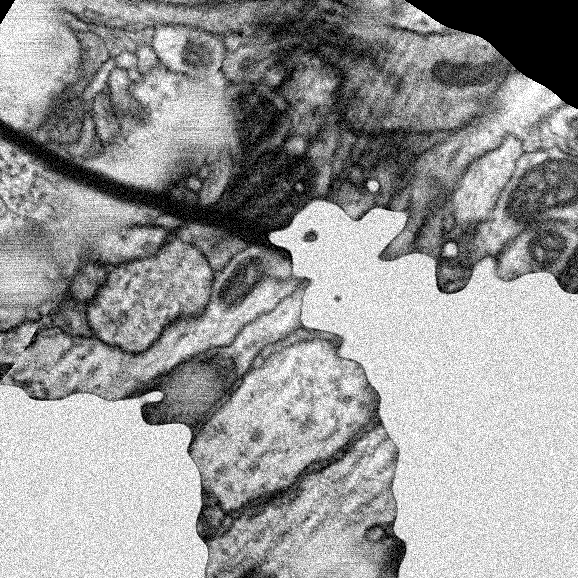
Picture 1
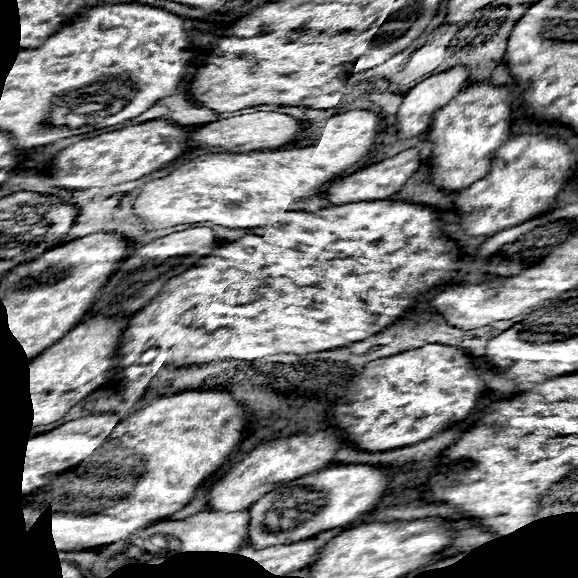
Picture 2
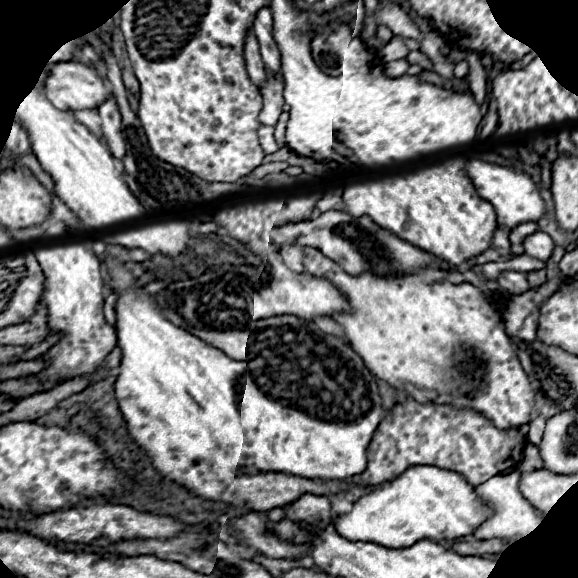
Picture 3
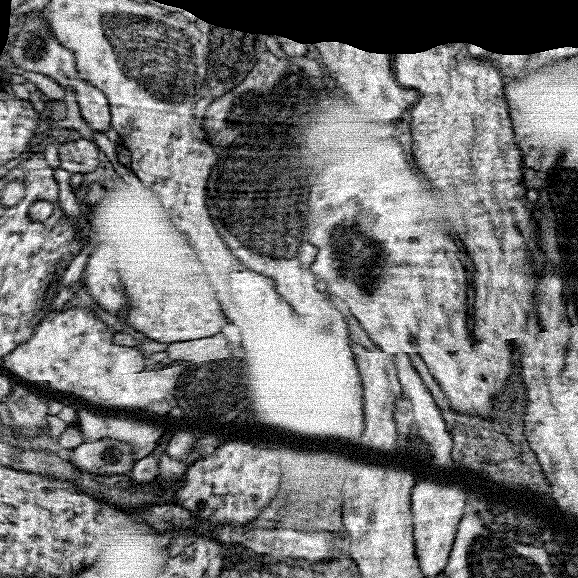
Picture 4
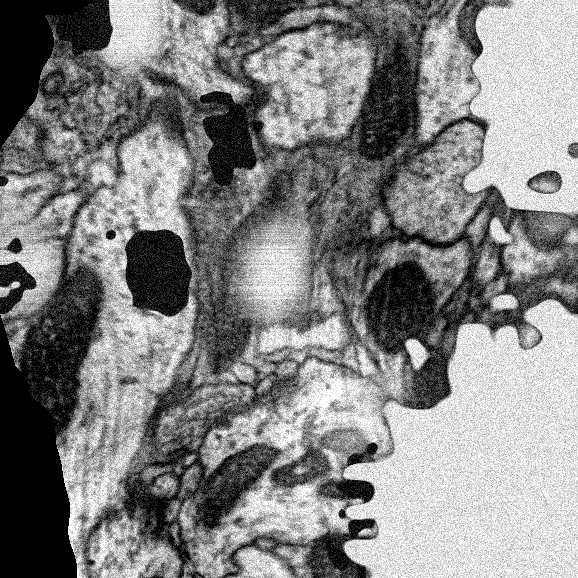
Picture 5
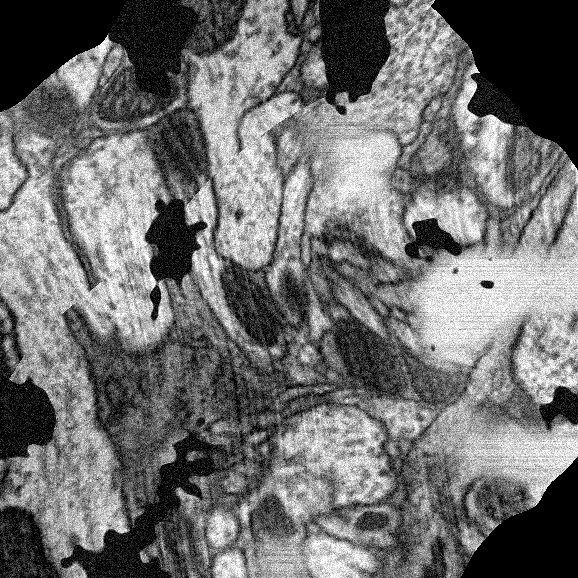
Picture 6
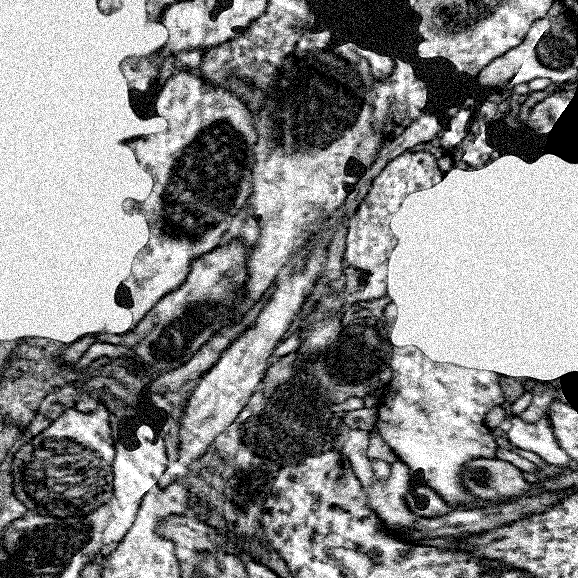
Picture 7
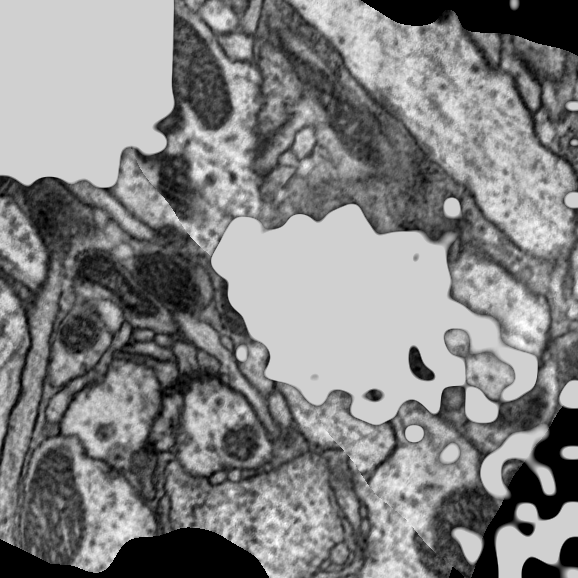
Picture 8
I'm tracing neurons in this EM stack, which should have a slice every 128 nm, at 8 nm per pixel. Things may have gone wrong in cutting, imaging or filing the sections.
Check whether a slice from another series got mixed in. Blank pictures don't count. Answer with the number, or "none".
2

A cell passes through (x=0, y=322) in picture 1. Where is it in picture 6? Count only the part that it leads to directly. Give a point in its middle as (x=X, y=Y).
(x=299, y=2)

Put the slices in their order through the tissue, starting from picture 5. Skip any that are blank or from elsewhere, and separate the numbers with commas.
5, 8, 6, 1, 4, 7, 3

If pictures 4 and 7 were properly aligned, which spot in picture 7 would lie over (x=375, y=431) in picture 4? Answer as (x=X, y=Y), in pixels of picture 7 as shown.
(x=209, y=357)

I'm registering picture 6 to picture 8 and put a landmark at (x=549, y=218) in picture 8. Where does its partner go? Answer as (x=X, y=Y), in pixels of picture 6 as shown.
(x=20, y=242)

